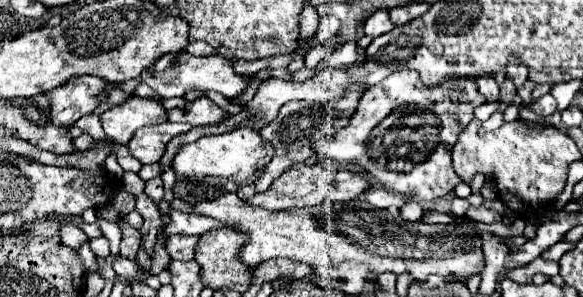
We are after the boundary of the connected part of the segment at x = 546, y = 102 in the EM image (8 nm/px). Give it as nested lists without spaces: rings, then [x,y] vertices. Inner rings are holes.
[[[546,94],[546,96],[542,96],[538,102],[530,104],[530,108],[532,108],[536,114],[540,114],[540,116],[548,116],[548,114],[554,114],[554,112],[556,112],[556,100],[554,100],[552,94]]]

